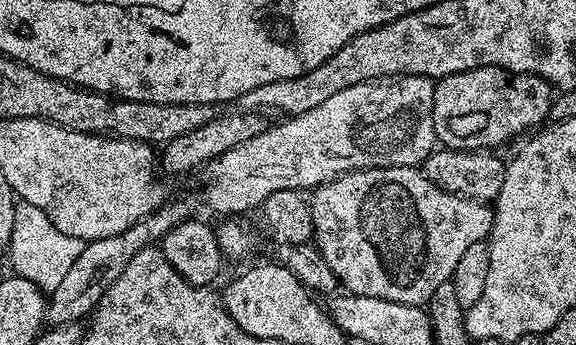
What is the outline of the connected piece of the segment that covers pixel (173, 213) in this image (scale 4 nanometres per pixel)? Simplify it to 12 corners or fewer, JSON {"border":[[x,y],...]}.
{"border":[[166,200],[127,231],[85,244],[47,297],[50,326],[88,318],[139,251],[190,220]]}

